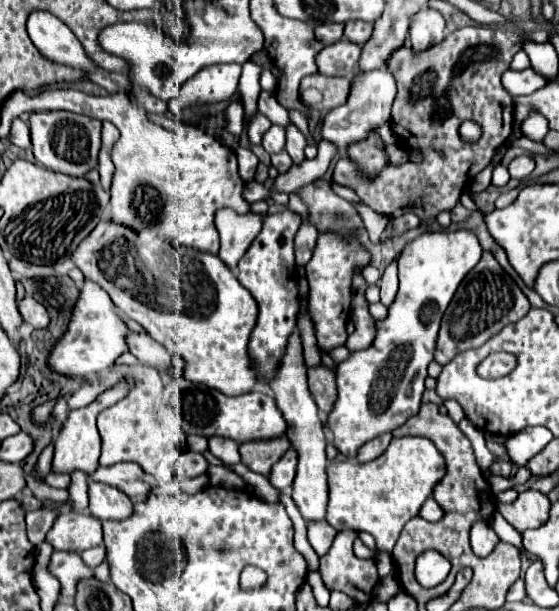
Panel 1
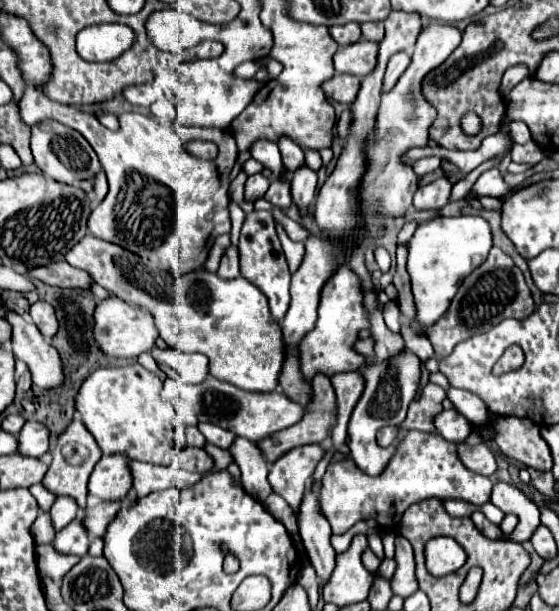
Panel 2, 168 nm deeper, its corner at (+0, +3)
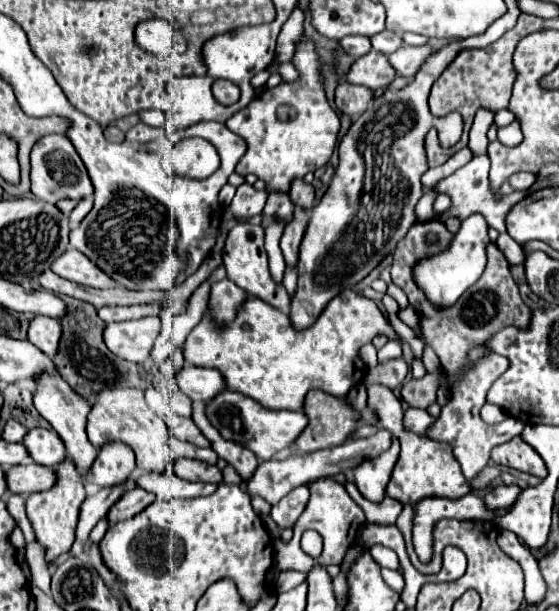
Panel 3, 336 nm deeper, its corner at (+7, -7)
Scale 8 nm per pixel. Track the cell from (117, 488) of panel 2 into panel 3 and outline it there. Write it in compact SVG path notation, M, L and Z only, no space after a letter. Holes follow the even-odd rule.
M109 443L101 447L91 469L85 473L85 481L99 487L115 487L125 483L135 471L135 455L123 443Z

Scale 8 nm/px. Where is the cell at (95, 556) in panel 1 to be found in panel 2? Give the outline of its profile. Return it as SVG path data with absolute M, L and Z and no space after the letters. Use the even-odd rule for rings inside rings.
M52 543L36 545L34 553L36 553L36 565L40 575L56 583L62 581L62 577L72 569L72 565L80 561L80 557L74 557L74 555L60 555L58 551L54 551Z

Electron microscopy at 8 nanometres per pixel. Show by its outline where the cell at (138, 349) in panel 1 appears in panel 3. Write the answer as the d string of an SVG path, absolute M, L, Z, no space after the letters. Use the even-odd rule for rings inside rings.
M185 365L175 379L179 389L193 401L207 401L225 387L223 375L219 371L195 365Z

